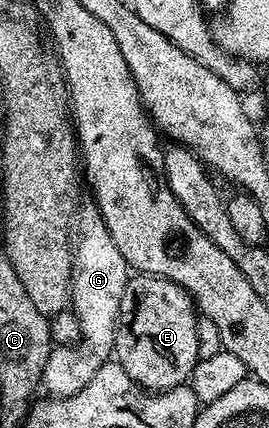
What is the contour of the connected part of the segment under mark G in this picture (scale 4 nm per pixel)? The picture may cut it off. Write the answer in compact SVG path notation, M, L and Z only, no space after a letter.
M73 250L71 309L78 322L80 339L74 345L52 347L40 383L46 395L66 398L78 394L83 389L83 384L91 384L91 376L95 376L98 368L110 361L117 331L119 304L130 277L131 267L123 260L123 252L119 252L117 260L117 256L105 258Z

